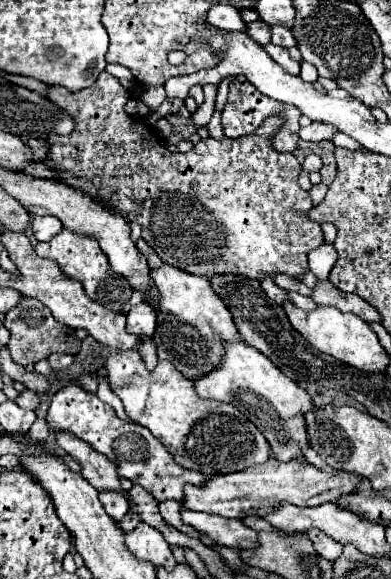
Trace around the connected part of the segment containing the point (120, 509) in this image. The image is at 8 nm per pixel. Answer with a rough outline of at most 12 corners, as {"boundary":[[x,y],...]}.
{"boundary":[[102,491],[100,503],[114,521],[122,521],[130,505],[120,491]]}

